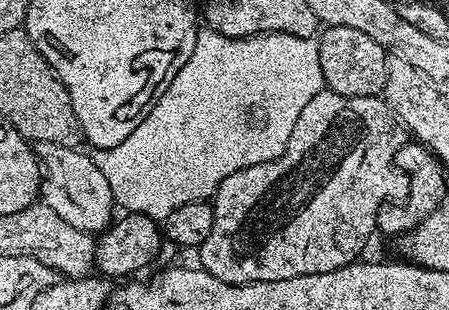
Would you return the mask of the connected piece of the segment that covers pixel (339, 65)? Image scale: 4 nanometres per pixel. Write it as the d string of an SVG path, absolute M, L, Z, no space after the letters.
M329 26L318 38L318 64L322 64L325 87L347 98L383 95L389 57L388 51L370 40L366 32L358 32L355 28Z

